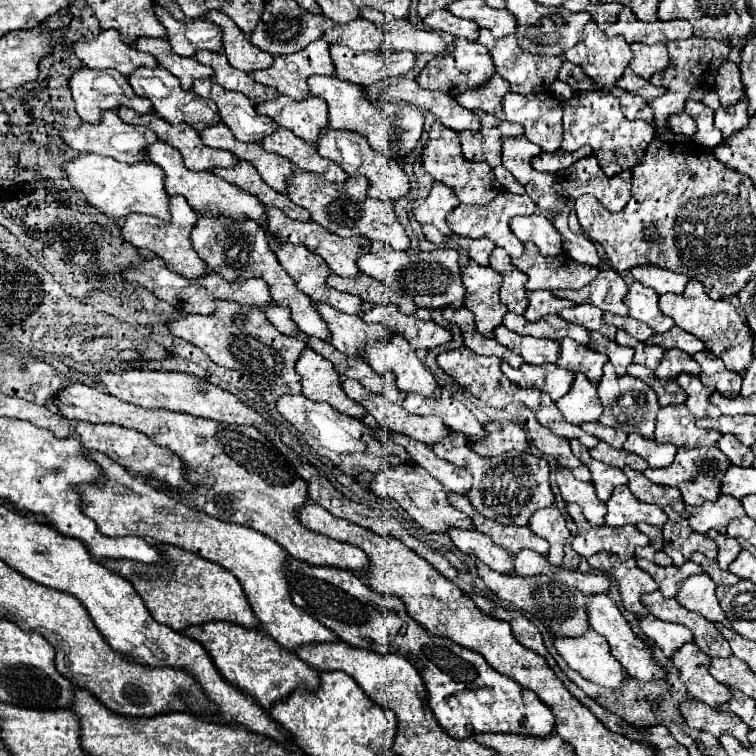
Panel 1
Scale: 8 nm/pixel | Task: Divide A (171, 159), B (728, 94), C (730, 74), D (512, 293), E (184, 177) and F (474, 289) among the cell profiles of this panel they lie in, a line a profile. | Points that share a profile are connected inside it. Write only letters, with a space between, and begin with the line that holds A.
A E
B C
D
F

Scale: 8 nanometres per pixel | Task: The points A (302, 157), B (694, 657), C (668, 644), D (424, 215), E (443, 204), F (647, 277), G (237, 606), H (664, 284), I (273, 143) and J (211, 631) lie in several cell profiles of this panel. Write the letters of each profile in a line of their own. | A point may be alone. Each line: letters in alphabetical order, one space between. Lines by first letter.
A I
B
C
D E
F H
G
J

